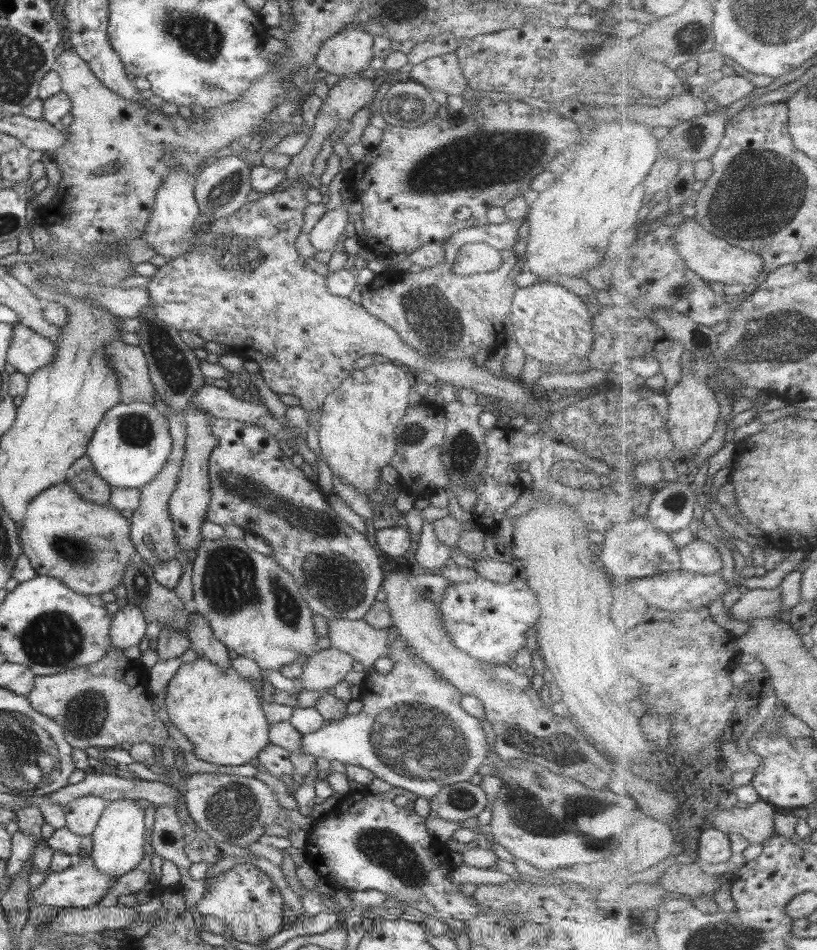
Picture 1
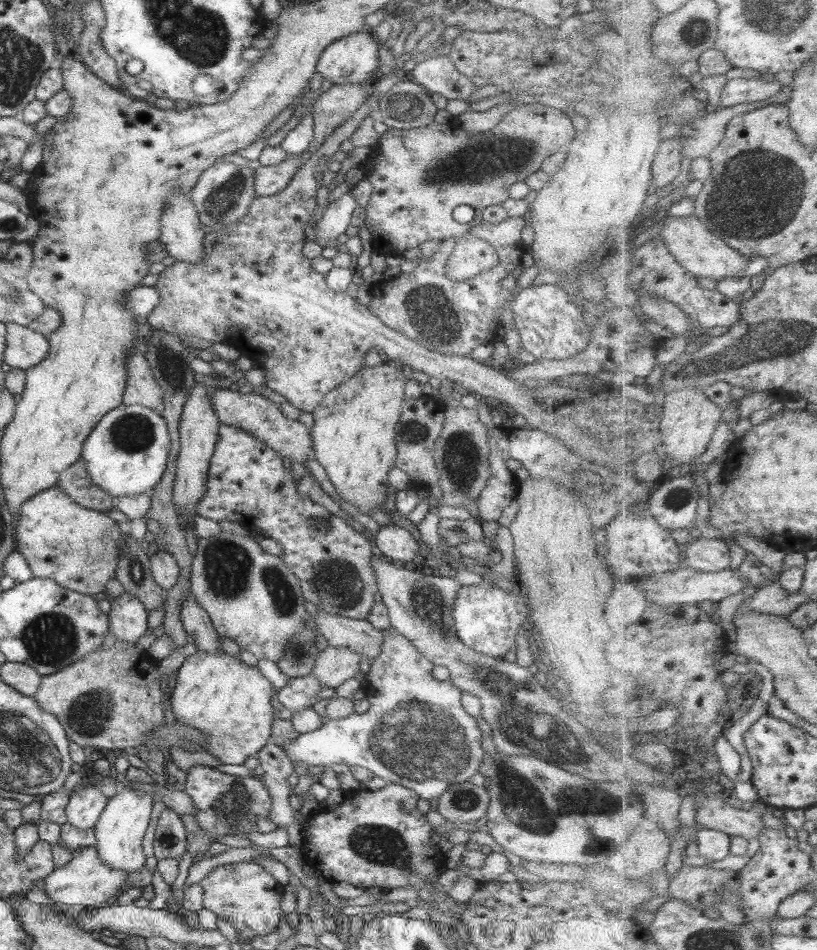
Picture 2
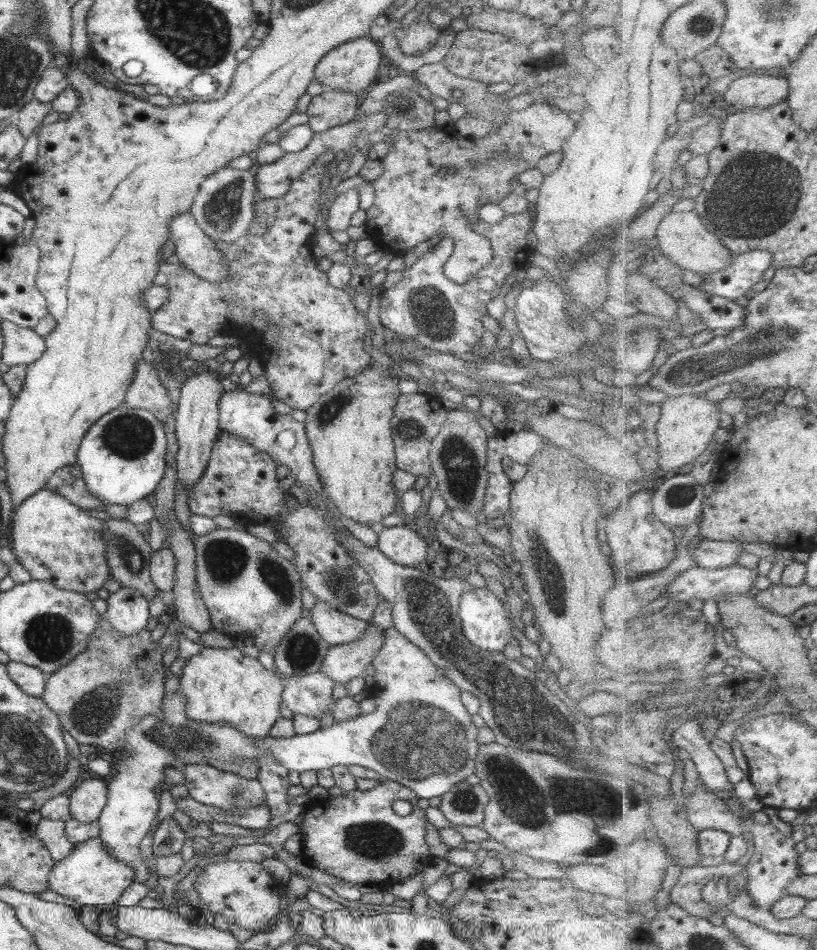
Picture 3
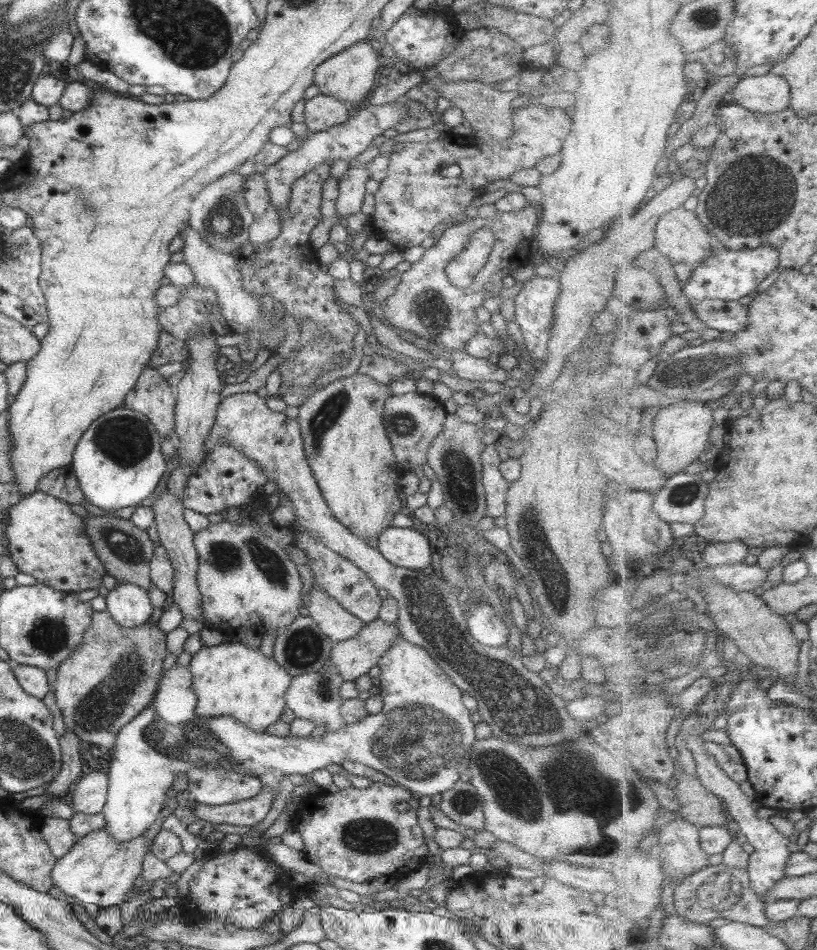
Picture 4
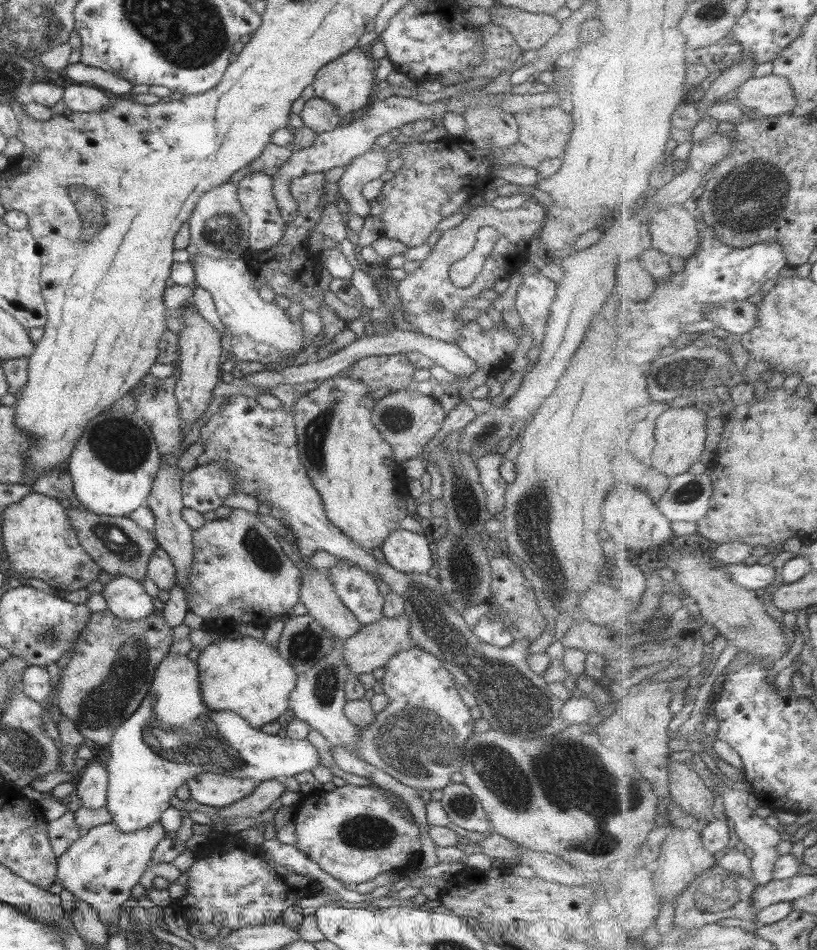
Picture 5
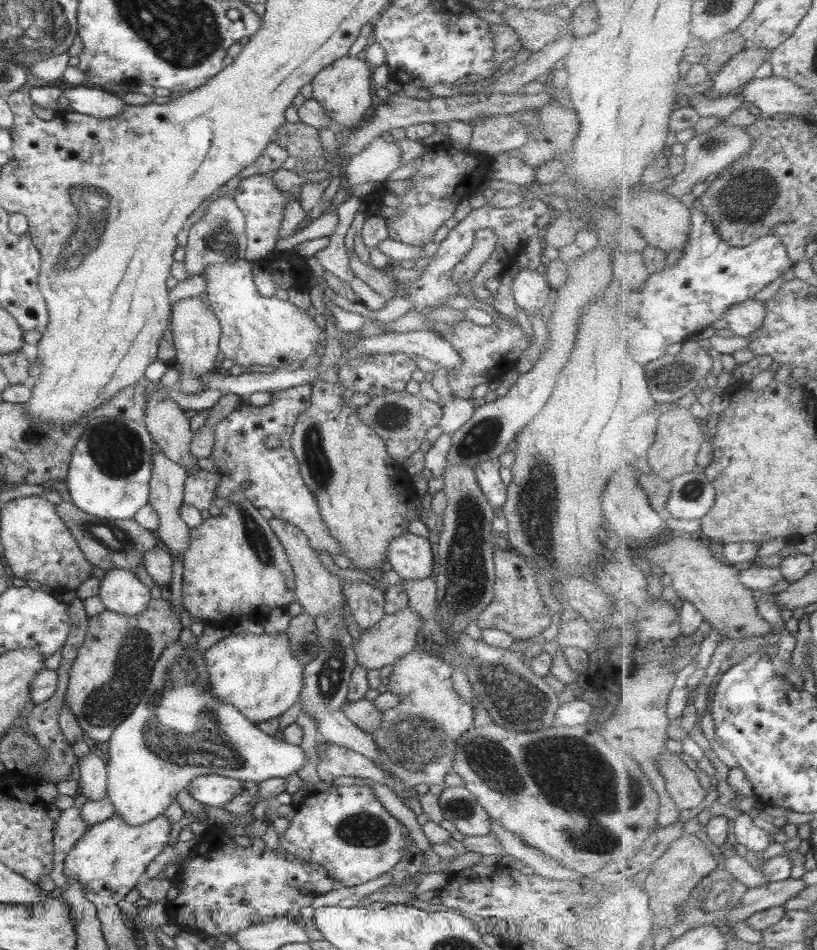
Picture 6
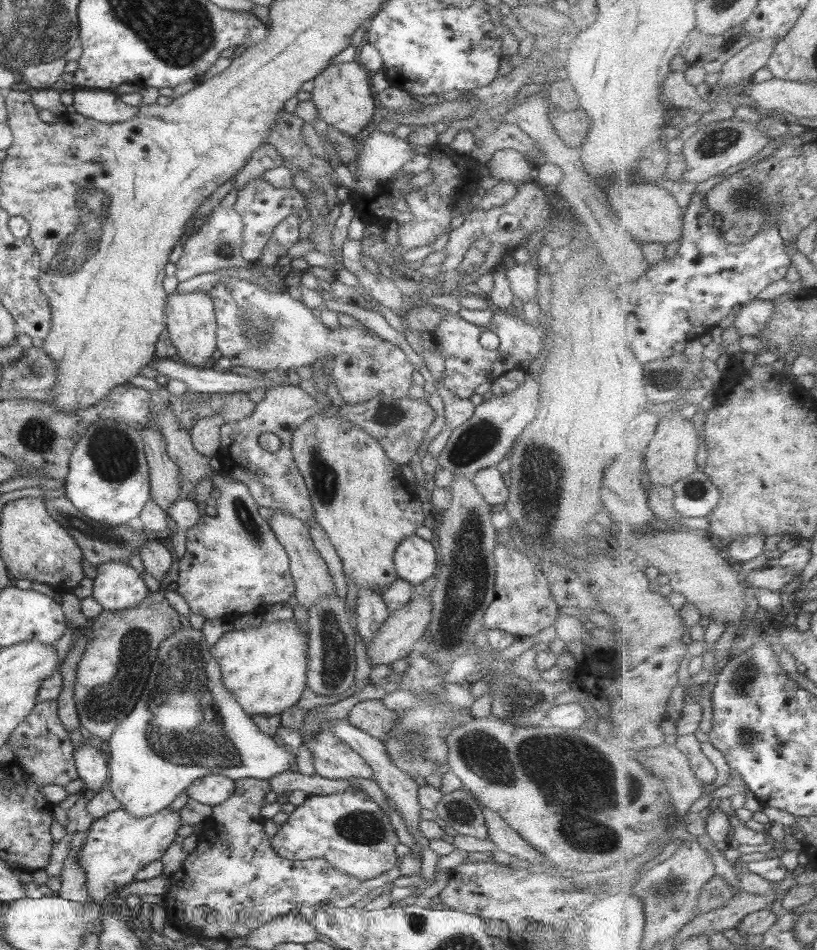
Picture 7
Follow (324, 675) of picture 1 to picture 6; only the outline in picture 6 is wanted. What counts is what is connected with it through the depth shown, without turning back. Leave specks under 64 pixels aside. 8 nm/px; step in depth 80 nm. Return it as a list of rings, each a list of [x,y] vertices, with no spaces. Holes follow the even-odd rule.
[[[407,607],[393,614],[385,613],[385,616],[375,626],[361,631],[359,641],[352,646],[356,656],[356,664],[360,664],[367,670],[380,669],[387,664],[393,664],[414,650],[419,639],[420,624],[422,624],[422,620],[419,616]]]

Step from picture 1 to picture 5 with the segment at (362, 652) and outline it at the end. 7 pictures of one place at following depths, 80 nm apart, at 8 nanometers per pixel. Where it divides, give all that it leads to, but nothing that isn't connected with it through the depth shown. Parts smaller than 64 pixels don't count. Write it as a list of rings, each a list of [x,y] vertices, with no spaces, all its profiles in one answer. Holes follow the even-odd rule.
[[[300,559],[301,588],[299,588],[299,603],[303,604],[307,615],[314,618],[331,638],[345,640],[355,634],[361,624],[335,596],[331,580],[324,572],[305,565]]]

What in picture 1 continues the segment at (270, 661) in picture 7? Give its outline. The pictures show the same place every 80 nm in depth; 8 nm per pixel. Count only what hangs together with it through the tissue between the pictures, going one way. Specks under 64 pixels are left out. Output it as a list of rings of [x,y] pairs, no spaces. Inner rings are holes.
[[[201,657],[192,662],[181,663],[169,680],[166,692],[163,707],[166,706],[168,719],[179,733],[193,743],[193,754],[199,760],[219,766],[239,766],[247,764],[251,758],[256,758],[257,753],[269,743],[269,725],[261,709],[260,694],[246,678],[239,676],[230,664],[226,669],[222,669],[209,662],[209,659]]]

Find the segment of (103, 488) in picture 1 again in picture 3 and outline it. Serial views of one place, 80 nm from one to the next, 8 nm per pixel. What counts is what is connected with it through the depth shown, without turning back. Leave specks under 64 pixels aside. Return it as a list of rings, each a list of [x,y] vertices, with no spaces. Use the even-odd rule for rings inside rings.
[[[69,464],[63,466],[59,470],[55,470],[47,482],[45,482],[44,490],[53,492],[74,504],[79,509],[85,510],[101,510],[105,506],[104,502],[95,499],[93,495],[89,495],[89,491],[85,489],[83,477],[81,477],[81,468],[77,464]]]

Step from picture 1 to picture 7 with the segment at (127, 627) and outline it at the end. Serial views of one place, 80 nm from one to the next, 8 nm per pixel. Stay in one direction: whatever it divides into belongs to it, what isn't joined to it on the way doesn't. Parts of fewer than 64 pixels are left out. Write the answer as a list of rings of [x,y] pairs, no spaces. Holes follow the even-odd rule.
[[[123,561],[96,566],[91,598],[102,610],[121,610],[141,602],[148,590],[139,574]]]

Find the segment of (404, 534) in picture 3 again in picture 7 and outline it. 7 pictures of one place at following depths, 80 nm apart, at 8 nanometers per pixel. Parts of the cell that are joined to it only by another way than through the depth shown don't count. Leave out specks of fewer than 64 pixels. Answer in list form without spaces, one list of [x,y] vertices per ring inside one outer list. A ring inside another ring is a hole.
[[[416,535],[403,539],[394,550],[393,564],[397,576],[408,584],[417,586],[433,576],[435,552],[429,541]]]

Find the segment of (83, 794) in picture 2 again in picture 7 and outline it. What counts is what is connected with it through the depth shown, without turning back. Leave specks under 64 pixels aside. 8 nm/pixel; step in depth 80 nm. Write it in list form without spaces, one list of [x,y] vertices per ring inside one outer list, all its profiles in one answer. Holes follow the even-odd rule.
[[[83,739],[81,746],[73,751],[74,767],[79,780],[85,786],[85,796],[89,799],[103,787],[107,778],[107,763],[101,750],[91,746],[89,741]]]

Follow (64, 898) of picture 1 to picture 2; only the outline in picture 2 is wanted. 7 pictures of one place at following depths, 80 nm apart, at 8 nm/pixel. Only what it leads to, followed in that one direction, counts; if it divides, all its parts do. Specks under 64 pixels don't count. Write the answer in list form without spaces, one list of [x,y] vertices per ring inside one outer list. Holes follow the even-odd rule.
[[[94,846],[81,847],[64,866],[54,867],[43,879],[45,894],[53,903],[79,904],[79,906],[94,908],[101,908],[111,896],[115,896],[115,892],[123,886],[125,880],[127,873],[102,863]]]

